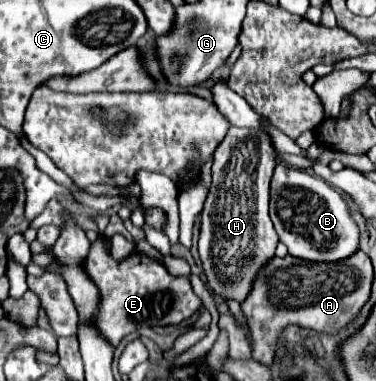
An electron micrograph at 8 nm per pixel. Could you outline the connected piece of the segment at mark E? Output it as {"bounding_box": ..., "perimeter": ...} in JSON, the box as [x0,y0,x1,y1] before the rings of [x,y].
{"bounding_box":[86,240,202,346],"perimeter":[[[96,240],[92,246],[90,246],[90,254],[88,254],[88,260],[86,260],[86,272],[90,274],[92,282],[100,288],[100,294],[102,294],[102,302],[100,302],[100,312],[96,316],[96,326],[100,328],[100,332],[104,334],[104,338],[118,346],[118,342],[130,334],[130,332],[136,332],[138,328],[144,328],[144,326],[178,326],[186,320],[190,320],[200,308],[202,308],[202,300],[198,304],[198,296],[194,294],[192,286],[190,286],[190,280],[188,276],[172,276],[162,262],[142,254],[142,252],[136,252],[136,254],[130,254],[128,258],[116,262],[110,254],[106,254],[104,246],[100,240]]]}

